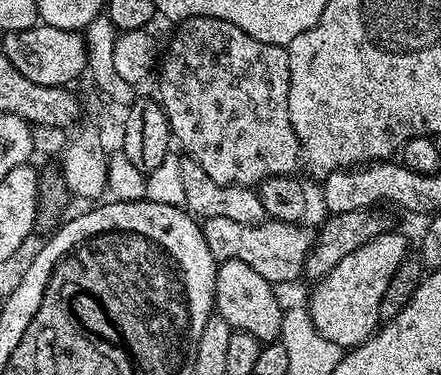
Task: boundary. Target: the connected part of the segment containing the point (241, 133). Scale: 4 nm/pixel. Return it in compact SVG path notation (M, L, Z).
M194 17L193 19L185 19L179 24L180 27L172 35L172 44L168 47L168 56L163 56L162 62L158 67L158 75L160 71L160 97L158 96L158 103L164 109L165 116L168 119L169 129L171 131L171 138L184 150L183 154L187 158L192 159L198 165L202 165L202 173L207 173L213 181L218 181L223 187L251 187L255 188L262 181L267 179L273 179L279 175L292 175L295 172L295 167L298 168L302 163L302 152L300 150L300 142L298 141L298 133L294 133L294 125L290 123L290 105L288 104L288 98L290 97L290 61L288 60L288 52L285 48L274 45L273 43L267 43L266 41L254 41L254 37L250 37L250 33L242 33L242 29L238 29L238 25L234 25L230 21L222 21L218 17Z

